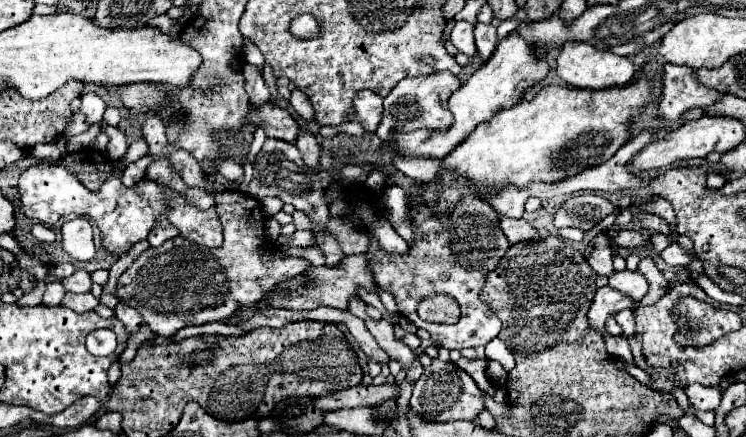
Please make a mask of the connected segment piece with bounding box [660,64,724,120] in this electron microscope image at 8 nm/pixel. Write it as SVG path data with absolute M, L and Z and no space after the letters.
M668 64L664 68L664 92L660 100L660 110L666 120L678 120L686 110L696 106L712 106L724 94L702 86L696 78L696 70L690 66Z

